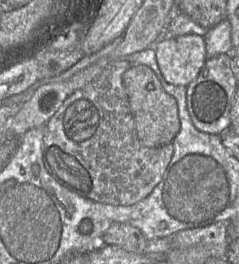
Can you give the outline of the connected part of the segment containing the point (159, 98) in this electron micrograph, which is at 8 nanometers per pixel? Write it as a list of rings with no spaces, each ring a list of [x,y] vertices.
[[[131,65],[123,74],[131,112],[140,143],[156,148],[173,142],[180,130],[177,101],[162,87],[155,73],[146,65]]]

